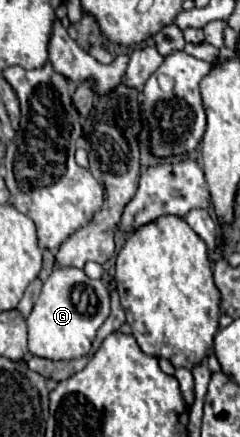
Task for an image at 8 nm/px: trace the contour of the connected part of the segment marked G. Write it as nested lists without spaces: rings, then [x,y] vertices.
[[[56,268],[42,286],[28,322],[28,350],[48,360],[72,360],[90,352],[92,340],[110,314],[110,296],[102,280],[92,280],[78,268]]]

